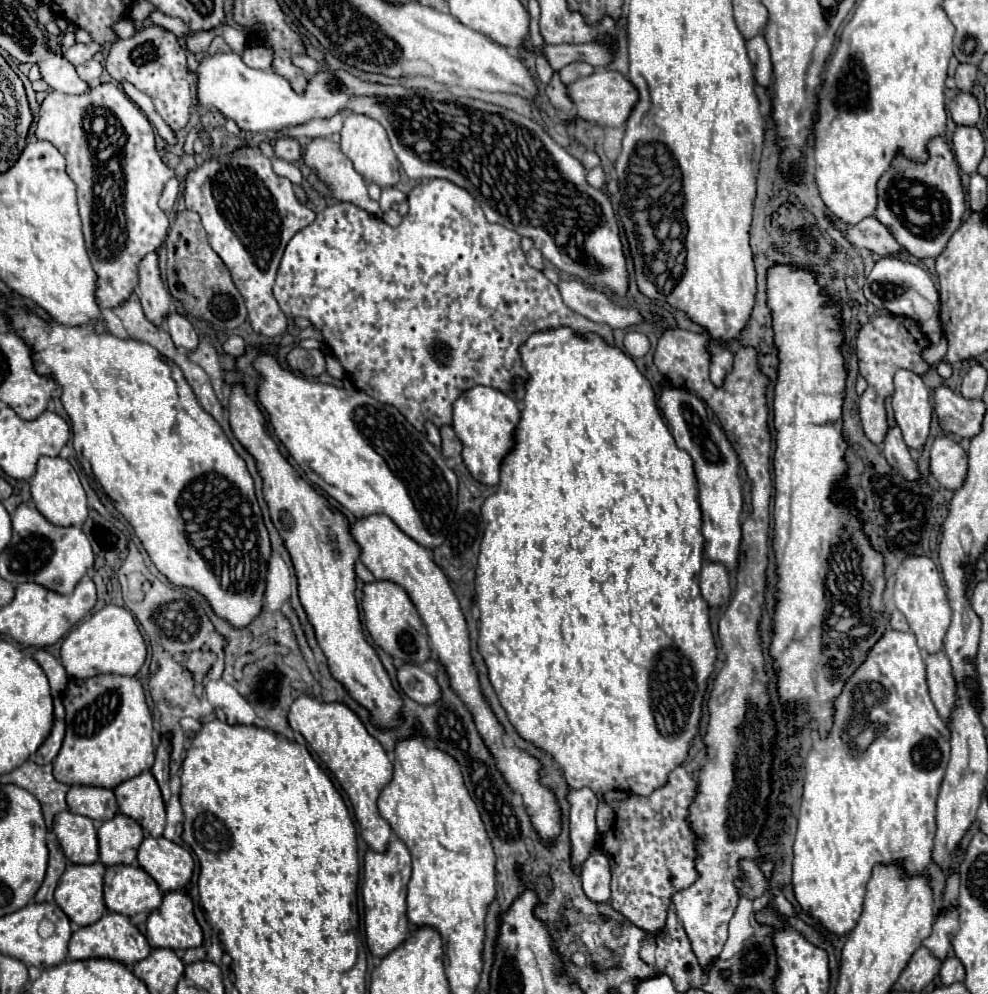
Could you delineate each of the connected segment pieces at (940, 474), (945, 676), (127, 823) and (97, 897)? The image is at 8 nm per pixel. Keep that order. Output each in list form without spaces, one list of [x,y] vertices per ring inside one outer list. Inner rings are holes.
[[[948,435],[936,437],[930,451],[932,476],[946,489],[958,489],[964,483],[968,469],[966,451]]]
[[[926,653],[926,675],[928,675],[928,689],[930,697],[940,713],[940,717],[946,721],[954,701],[956,701],[956,681],[952,677],[952,667],[948,657],[938,653]]]
[[[118,813],[110,821],[104,821],[98,829],[100,861],[104,865],[132,865],[142,839],[144,829],[138,825],[138,821]]]
[[[102,863],[68,865],[54,893],[56,905],[70,917],[72,923],[84,927],[98,921],[104,911],[104,871]]]

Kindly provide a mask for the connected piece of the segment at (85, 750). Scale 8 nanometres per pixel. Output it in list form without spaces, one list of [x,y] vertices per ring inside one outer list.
[[[96,675],[90,679],[72,679],[64,691],[66,707],[66,737],[58,757],[54,759],[54,777],[66,785],[96,785],[114,789],[122,781],[128,781],[142,771],[150,771],[154,765],[152,743],[152,715],[146,705],[146,695],[140,679],[126,675]]]

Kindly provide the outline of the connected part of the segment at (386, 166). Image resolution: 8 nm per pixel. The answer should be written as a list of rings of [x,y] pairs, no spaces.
[[[360,113],[346,115],[340,135],[342,135],[342,141],[340,141],[342,153],[354,163],[354,169],[366,179],[366,183],[376,183],[380,187],[394,187],[398,183],[400,179],[398,159],[390,147],[386,129],[382,129],[378,121],[374,121],[372,117],[360,115]]]

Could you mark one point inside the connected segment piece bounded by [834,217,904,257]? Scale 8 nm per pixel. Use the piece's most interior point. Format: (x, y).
(870, 234)

